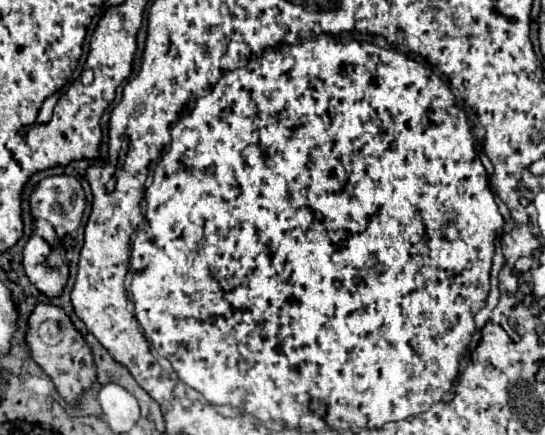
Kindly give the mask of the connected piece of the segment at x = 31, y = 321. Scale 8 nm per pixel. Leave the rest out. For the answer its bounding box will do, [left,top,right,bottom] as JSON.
[26,303,96,403]

